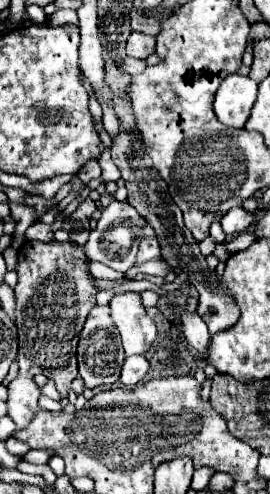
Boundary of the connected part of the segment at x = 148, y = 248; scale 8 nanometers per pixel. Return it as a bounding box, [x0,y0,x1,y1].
[136,224,160,264]

